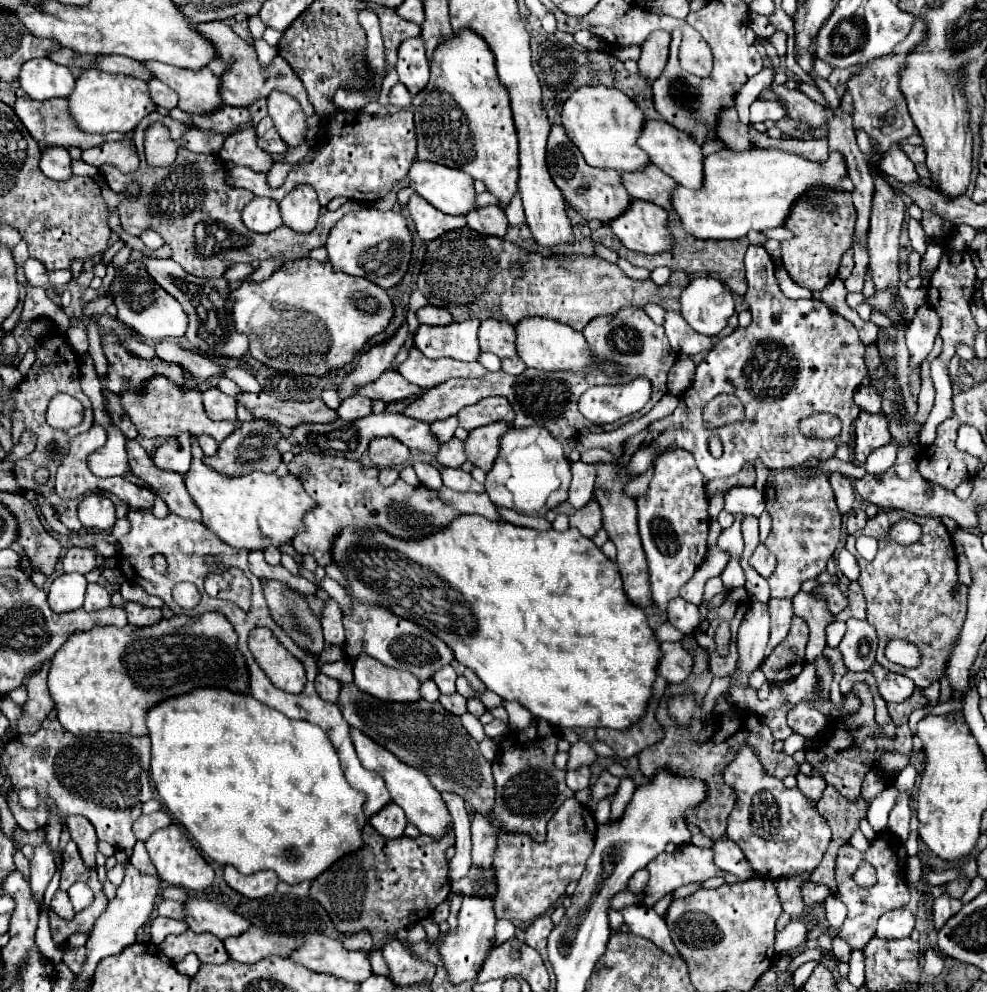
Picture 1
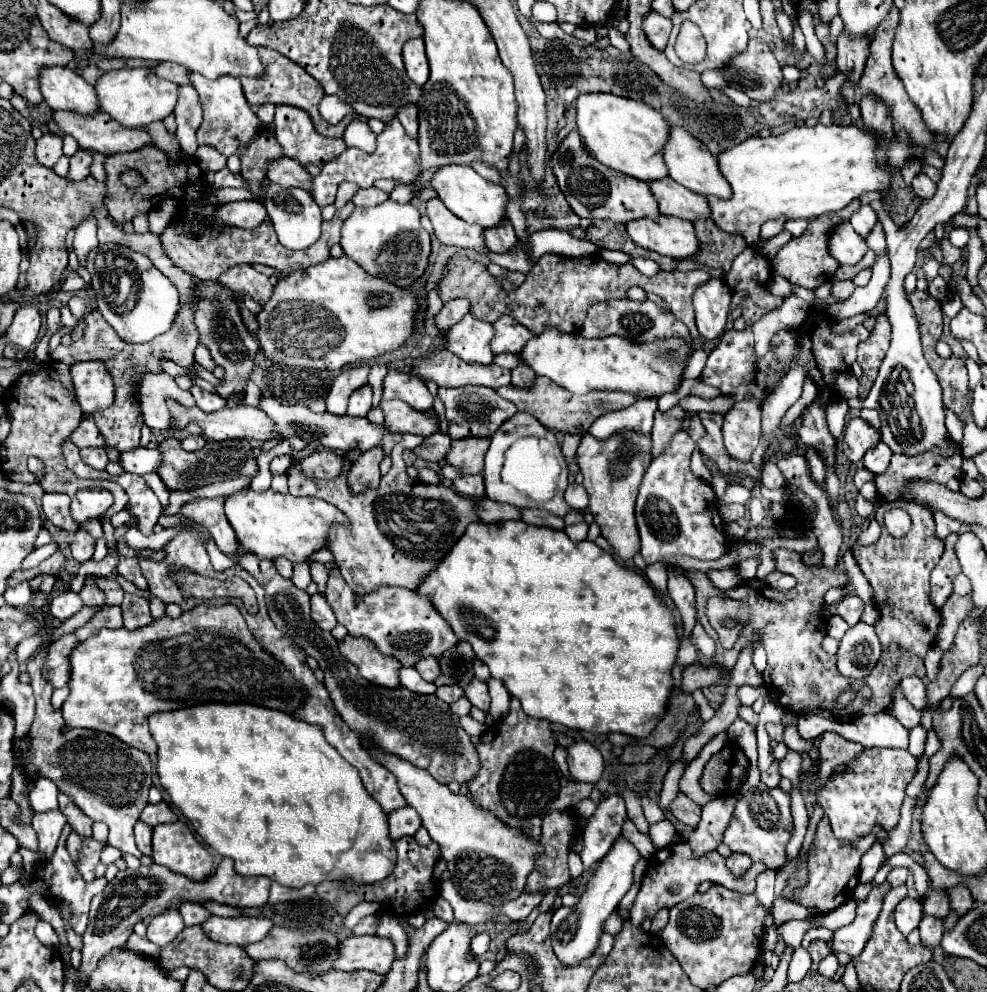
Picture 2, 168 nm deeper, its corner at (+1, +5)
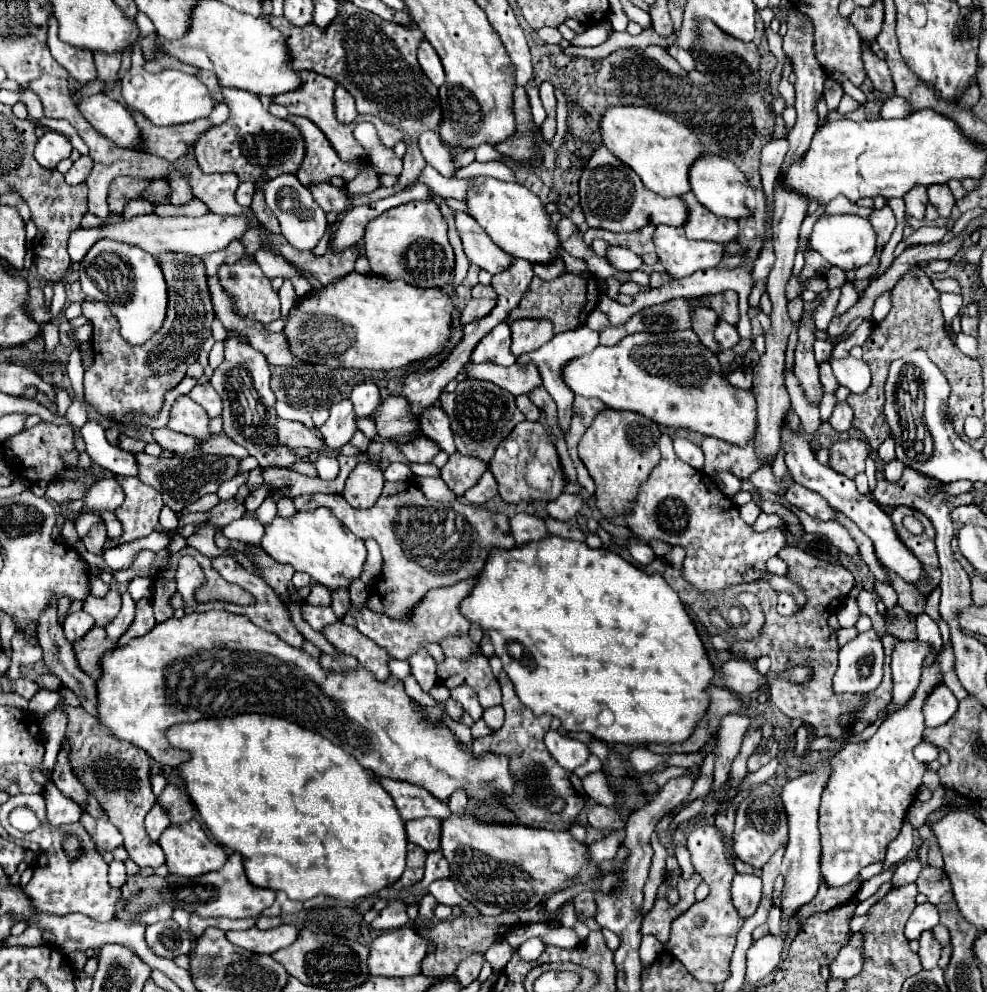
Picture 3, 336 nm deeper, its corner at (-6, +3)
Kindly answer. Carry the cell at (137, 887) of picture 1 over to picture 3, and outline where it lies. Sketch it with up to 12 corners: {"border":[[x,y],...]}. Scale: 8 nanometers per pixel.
{"border":[[241,856],[197,878],[127,876],[115,920],[169,904],[203,918],[255,918],[275,892]]}

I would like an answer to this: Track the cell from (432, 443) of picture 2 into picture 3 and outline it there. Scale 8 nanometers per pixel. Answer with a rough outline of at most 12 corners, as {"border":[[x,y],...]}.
{"border":[[429,438],[399,446],[409,462],[431,462],[439,446]]}

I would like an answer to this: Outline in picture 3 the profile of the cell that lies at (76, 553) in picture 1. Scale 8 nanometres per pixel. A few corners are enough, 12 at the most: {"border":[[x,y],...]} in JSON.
{"border":[[93,526],[83,538],[85,548],[97,556],[107,542],[105,526]]}

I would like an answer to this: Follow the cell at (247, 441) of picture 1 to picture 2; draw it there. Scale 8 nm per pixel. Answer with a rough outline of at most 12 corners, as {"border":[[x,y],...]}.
{"border":[[178,438],[158,450],[156,474],[170,492],[258,474],[246,440],[184,452]]}

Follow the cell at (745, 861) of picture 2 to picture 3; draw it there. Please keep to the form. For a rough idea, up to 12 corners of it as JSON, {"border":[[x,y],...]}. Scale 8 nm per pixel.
{"border":[[735,874],[731,894],[739,914],[751,916],[761,900],[761,878]]}

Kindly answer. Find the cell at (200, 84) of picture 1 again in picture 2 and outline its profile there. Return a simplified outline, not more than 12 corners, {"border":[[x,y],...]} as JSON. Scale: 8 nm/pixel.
{"border":[[192,74],[204,122],[198,144],[242,156],[268,126],[242,84]]}

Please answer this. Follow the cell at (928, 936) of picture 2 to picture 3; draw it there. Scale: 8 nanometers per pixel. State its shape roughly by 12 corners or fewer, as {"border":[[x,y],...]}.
{"border":[[931,930],[923,932],[919,958],[923,968],[935,968],[943,946]]}

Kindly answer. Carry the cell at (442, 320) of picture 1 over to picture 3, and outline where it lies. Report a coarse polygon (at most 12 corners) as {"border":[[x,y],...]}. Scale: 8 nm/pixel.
{"border":[[471,298],[461,310],[461,324],[487,316],[495,300]]}

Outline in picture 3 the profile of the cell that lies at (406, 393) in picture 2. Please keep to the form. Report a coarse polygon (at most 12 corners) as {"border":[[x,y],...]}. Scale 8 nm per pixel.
{"border":[[429,406],[419,416],[423,436],[453,454],[451,426],[441,408]]}

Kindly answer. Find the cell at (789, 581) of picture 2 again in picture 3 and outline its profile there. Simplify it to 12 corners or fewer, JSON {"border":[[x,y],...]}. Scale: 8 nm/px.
{"border":[[789,592],[779,594],[777,612],[791,616],[799,610]]}

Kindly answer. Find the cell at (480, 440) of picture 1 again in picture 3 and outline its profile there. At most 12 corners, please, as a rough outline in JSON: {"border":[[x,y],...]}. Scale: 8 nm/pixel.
{"border":[[455,452],[441,478],[457,496],[477,484],[487,468]]}

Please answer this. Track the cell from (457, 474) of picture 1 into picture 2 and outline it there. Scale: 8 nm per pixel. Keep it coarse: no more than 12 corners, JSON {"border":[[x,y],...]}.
{"border":[[482,474],[454,480],[454,490],[466,498],[484,498]]}

